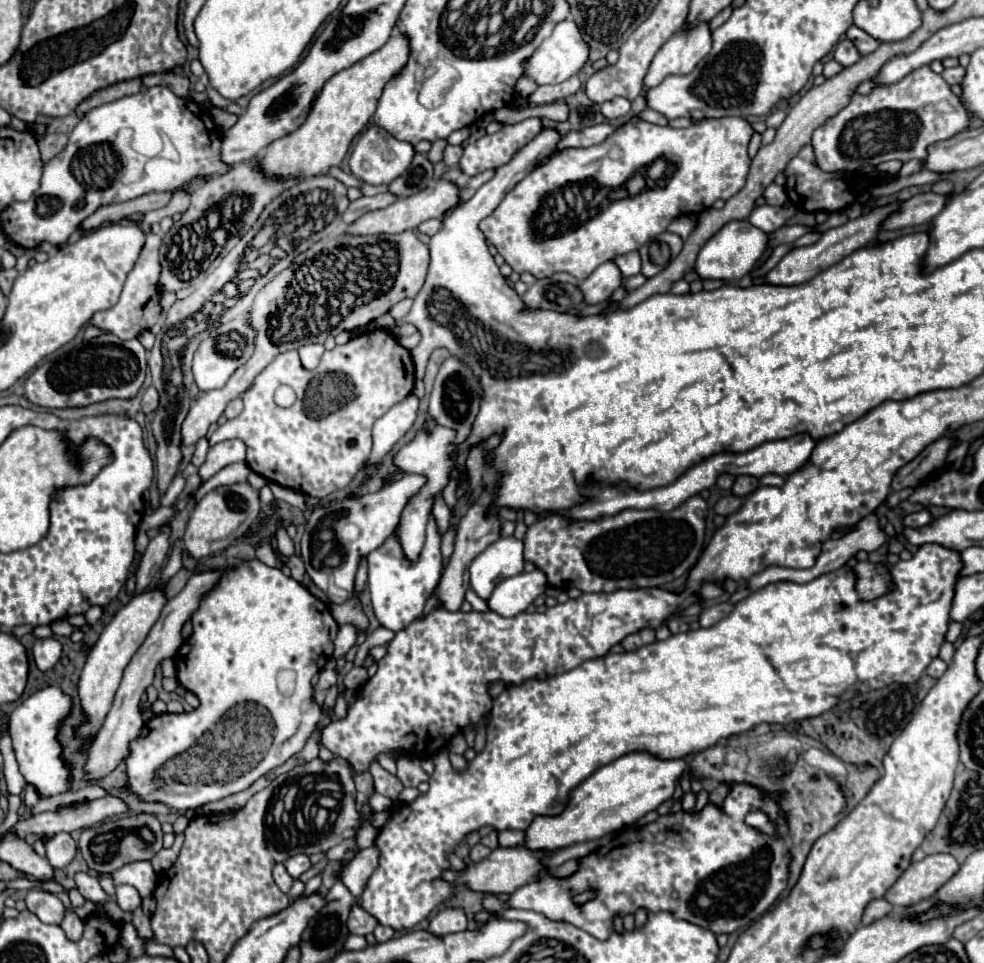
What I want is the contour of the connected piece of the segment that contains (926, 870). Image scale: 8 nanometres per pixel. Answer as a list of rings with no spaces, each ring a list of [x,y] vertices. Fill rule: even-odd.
[[[931,854],[931,856],[925,856],[921,862],[913,862],[901,874],[901,878],[885,894],[885,900],[891,902],[893,906],[899,906],[899,908],[903,908],[903,906],[915,906],[921,900],[927,900],[927,898],[935,896],[937,890],[943,884],[947,884],[951,880],[951,876],[955,876],[957,870],[959,870],[959,862],[951,854]]]

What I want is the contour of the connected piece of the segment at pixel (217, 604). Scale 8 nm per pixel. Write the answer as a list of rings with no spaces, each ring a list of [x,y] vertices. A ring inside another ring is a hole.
[[[257,558],[229,568],[201,598],[199,608],[193,612],[193,634],[173,656],[181,686],[195,692],[201,706],[183,714],[165,712],[143,726],[139,738],[131,742],[131,752],[125,760],[131,790],[143,800],[163,802],[177,810],[199,808],[249,788],[269,770],[301,752],[321,720],[321,706],[313,698],[311,678],[333,656],[335,630],[337,622],[333,620],[329,606],[281,570],[269,568]],[[285,670],[289,676],[287,686],[281,684],[281,674]],[[239,702],[265,706],[275,724],[273,742],[259,766],[247,772],[239,770],[235,778],[213,784],[167,782],[159,776],[159,770],[167,760],[189,750],[197,738],[201,738],[231,706]]]

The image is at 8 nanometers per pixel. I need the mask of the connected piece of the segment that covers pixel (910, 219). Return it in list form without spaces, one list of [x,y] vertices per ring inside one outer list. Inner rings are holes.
[[[935,192],[917,194],[917,196],[909,198],[907,202],[903,202],[901,210],[891,214],[885,220],[883,230],[895,230],[895,228],[905,228],[905,226],[925,224],[945,208],[947,200],[949,200],[949,196],[941,196]]]

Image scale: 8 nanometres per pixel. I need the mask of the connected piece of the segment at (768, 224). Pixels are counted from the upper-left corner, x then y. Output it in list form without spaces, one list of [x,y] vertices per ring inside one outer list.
[[[757,206],[751,216],[749,216],[749,222],[753,226],[757,226],[759,230],[763,230],[765,234],[773,234],[777,228],[781,228],[787,218],[791,218],[795,214],[795,208],[793,206]]]

